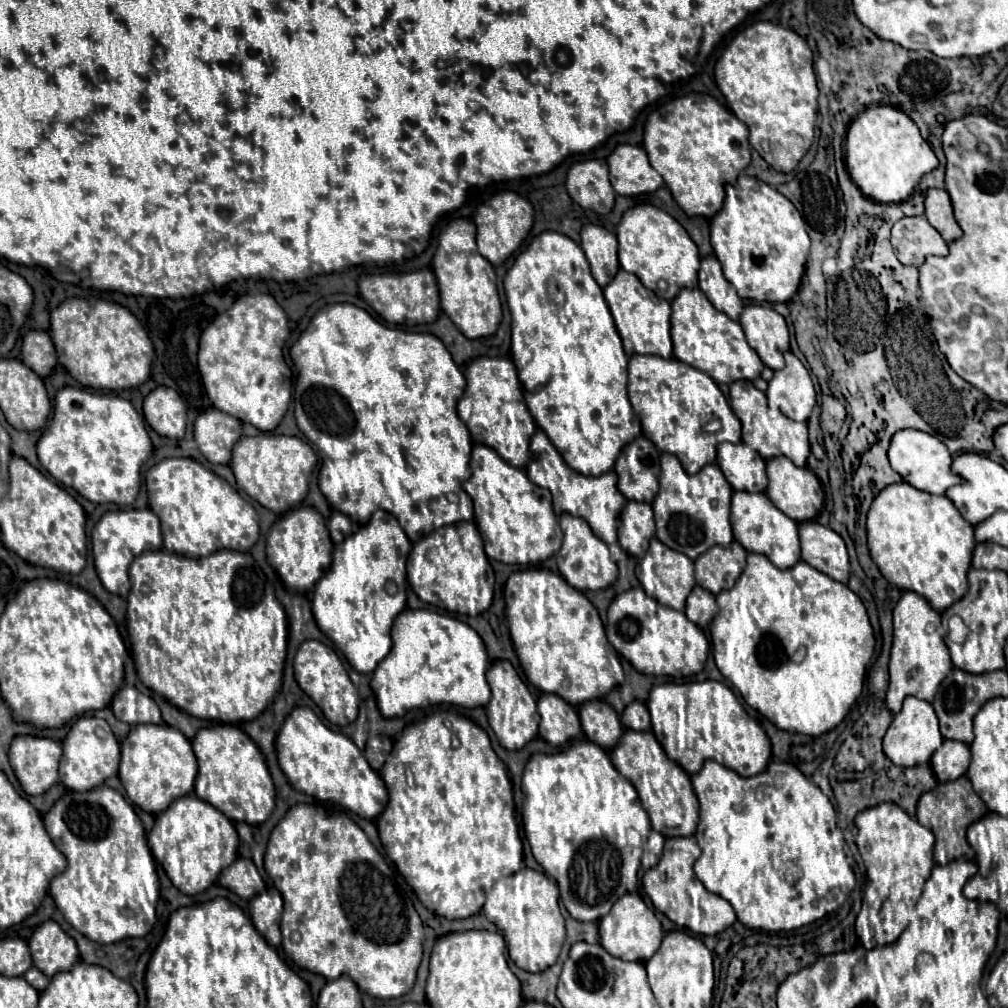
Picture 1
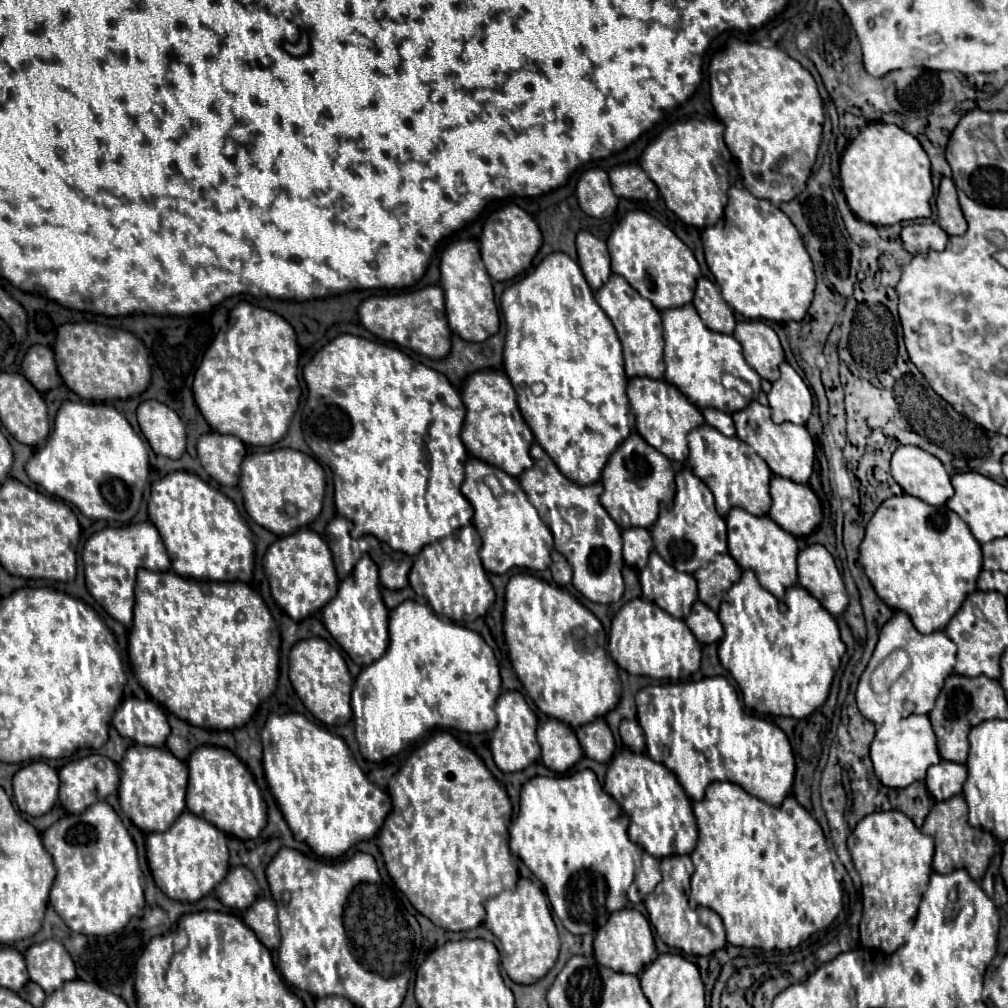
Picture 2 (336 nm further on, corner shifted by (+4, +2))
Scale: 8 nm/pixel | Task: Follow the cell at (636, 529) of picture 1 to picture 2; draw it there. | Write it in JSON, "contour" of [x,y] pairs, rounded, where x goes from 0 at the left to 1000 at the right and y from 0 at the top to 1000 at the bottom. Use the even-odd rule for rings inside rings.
{"contour":[[[626,523],[626,525],[620,525],[616,529],[616,533],[618,533],[618,555],[620,555],[620,559],[632,566],[640,564],[642,557],[644,557],[644,549],[648,545],[648,537],[646,537],[644,527]]]}

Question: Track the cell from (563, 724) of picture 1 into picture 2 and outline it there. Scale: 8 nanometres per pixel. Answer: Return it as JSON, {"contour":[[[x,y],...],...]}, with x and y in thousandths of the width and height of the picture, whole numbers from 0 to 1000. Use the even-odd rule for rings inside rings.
{"contour":[[[543,713],[535,719],[533,735],[541,761],[551,767],[564,765],[578,751],[570,725],[553,713]]]}

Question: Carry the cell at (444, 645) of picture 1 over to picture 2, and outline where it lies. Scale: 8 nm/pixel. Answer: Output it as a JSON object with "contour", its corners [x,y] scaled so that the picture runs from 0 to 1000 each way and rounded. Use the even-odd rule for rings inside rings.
{"contour":[[[400,596],[386,608],[386,642],[382,650],[362,662],[350,680],[348,699],[357,746],[364,755],[378,757],[380,753],[390,751],[402,741],[418,735],[420,729],[434,725],[489,725],[493,717],[491,697],[495,689],[495,660],[487,642],[477,634],[475,628],[445,614],[434,612],[424,600]]]}

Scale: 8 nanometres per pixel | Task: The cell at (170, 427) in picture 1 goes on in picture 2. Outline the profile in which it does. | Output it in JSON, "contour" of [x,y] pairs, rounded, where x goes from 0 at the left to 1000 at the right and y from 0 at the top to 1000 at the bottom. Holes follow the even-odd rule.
{"contour":[[[144,398],[136,406],[138,426],[156,451],[178,455],[184,449],[184,422],[172,406],[158,398]]]}

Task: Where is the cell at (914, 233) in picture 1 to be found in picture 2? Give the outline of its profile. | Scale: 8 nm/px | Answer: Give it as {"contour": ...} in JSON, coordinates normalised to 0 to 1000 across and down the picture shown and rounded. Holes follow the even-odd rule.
{"contour":[[[906,221],[896,225],[894,237],[898,241],[898,247],[908,251],[918,251],[922,247],[936,249],[939,243],[941,233],[930,223],[930,221]]]}

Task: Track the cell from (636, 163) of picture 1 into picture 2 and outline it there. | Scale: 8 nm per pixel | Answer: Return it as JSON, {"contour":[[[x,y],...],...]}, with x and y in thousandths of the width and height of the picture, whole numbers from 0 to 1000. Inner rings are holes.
{"contour":[[[614,164],[606,168],[604,180],[612,195],[632,197],[632,199],[640,199],[640,197],[650,199],[652,197],[650,182],[640,174],[640,170],[634,164]]]}

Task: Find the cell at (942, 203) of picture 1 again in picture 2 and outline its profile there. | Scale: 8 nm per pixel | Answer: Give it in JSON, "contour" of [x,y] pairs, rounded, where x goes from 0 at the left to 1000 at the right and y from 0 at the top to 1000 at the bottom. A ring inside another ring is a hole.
{"contour":[[[941,176],[934,178],[932,193],[930,193],[930,207],[932,207],[932,223],[939,233],[955,233],[959,229],[959,219],[953,211],[949,189]]]}

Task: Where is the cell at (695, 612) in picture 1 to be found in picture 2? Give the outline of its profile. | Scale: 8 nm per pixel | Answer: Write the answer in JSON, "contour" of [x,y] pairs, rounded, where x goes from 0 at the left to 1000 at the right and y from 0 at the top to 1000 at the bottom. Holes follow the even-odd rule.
{"contour":[[[689,596],[688,606],[686,606],[684,614],[680,614],[680,618],[695,640],[713,638],[717,634],[717,622],[711,614],[711,608],[707,604],[699,602],[699,598],[695,598],[695,596]]]}

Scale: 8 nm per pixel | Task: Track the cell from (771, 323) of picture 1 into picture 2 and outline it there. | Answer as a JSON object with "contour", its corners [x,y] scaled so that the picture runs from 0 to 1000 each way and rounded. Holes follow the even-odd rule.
{"contour":[[[733,318],[727,334],[735,340],[741,360],[761,378],[773,376],[773,362],[779,356],[771,330],[757,318]]]}

